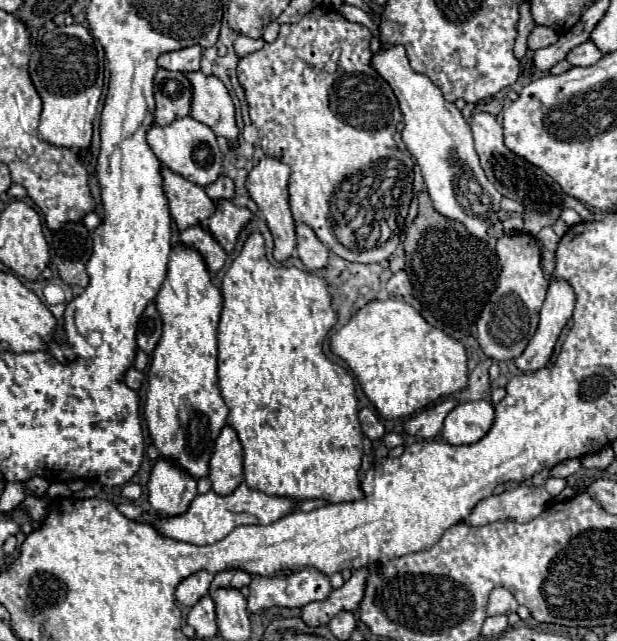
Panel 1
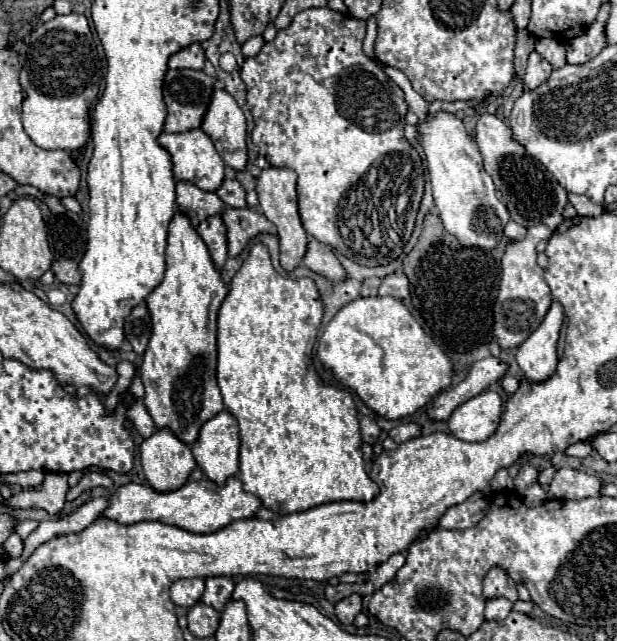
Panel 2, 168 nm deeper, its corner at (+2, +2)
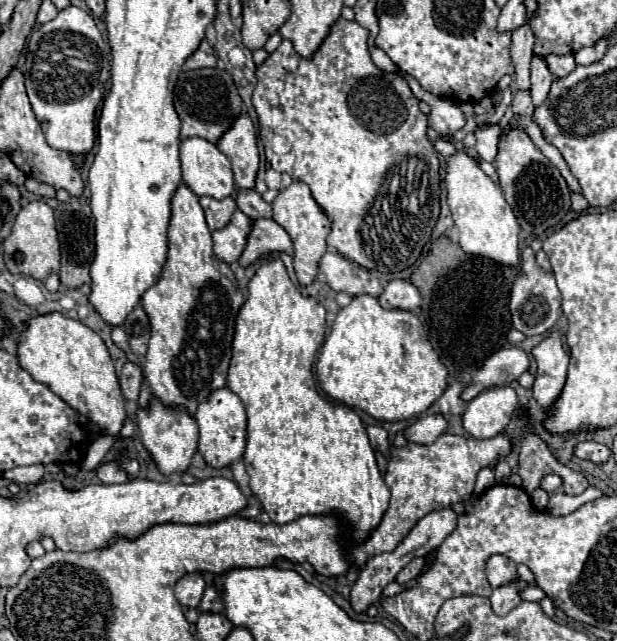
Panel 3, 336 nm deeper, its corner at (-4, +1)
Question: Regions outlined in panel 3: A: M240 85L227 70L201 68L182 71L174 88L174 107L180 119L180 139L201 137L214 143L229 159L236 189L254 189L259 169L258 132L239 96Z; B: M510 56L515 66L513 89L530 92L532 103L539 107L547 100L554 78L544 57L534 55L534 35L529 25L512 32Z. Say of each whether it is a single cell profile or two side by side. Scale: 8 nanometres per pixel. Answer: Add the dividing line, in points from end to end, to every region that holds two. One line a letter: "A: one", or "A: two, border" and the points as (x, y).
A: two, border (246, 114), (241, 114), (216, 144)
B: two, border (534, 55), (530, 62), (530, 91)

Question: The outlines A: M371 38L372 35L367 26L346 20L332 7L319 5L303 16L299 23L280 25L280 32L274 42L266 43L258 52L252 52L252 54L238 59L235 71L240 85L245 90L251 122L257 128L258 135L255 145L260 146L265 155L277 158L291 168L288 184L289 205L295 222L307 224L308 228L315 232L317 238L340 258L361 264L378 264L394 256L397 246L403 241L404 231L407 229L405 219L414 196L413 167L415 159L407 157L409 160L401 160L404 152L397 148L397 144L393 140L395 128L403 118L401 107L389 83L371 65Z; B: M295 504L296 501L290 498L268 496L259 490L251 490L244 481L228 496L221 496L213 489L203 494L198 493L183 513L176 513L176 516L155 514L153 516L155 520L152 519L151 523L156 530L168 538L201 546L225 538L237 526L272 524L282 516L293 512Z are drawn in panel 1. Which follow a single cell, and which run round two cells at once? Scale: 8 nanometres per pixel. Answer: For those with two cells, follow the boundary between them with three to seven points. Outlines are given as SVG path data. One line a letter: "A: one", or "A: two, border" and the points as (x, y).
A: one
B: one

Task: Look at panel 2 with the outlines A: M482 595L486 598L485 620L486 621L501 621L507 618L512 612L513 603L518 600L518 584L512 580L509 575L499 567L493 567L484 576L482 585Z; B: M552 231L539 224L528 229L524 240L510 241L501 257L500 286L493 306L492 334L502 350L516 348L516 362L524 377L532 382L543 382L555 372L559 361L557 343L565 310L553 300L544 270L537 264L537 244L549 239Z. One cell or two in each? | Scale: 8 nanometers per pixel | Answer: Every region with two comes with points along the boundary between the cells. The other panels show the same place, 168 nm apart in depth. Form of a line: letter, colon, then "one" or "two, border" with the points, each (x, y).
A: two, border (486, 600), (492, 597), (506, 597), (513, 602)
B: two, border (552, 299), (538, 326), (516, 348)

